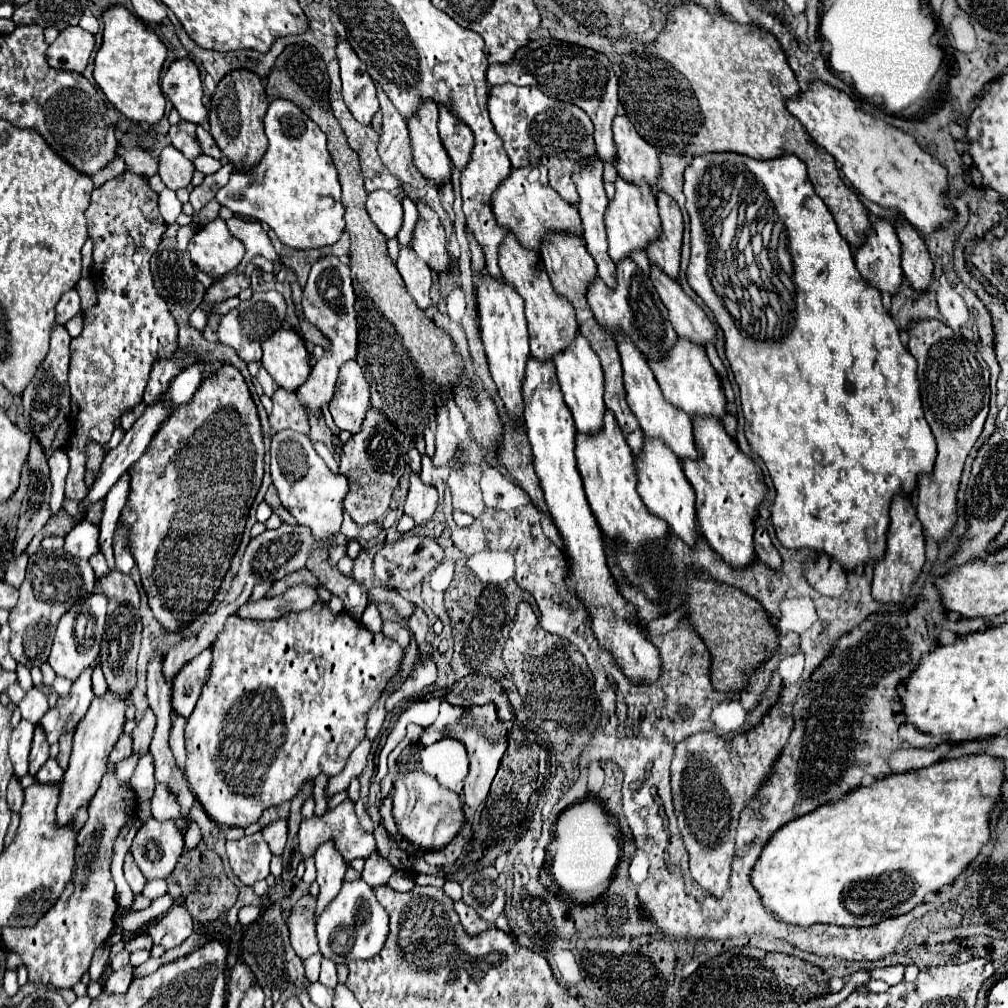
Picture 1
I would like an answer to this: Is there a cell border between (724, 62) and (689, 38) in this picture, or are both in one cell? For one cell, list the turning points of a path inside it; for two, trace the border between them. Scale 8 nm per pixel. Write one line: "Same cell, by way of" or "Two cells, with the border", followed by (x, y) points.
Same cell, by way of (706, 51)

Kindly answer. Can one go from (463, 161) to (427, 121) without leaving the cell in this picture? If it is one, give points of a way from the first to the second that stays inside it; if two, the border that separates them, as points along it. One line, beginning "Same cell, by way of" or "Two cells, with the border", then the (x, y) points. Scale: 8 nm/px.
Two cells, with the border (438, 106), (439, 135), (443, 140), (443, 145), (447, 150), (447, 155), (449, 155), (451, 161), (453, 162), (454, 168)

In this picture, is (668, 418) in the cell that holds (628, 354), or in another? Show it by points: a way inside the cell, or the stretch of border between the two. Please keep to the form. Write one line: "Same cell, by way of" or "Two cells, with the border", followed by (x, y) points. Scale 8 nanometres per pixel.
Same cell, by way of (661, 417)

